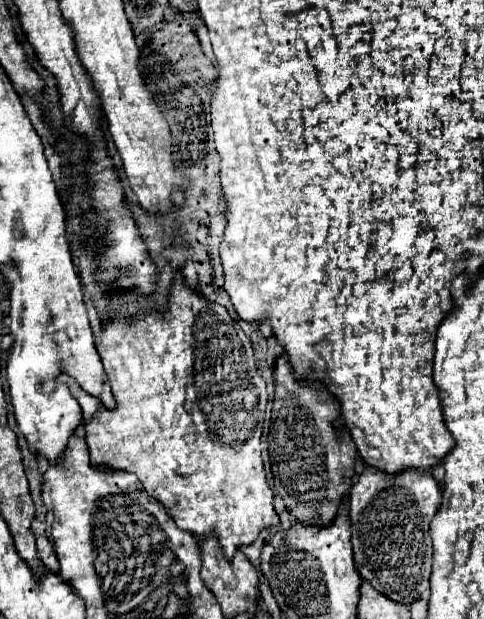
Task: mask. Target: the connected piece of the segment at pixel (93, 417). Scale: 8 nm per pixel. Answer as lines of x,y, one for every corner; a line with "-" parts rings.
176,273
172,295
170,295
170,307
164,313
150,313
150,315
144,315
144,317
140,317
136,321
124,319
124,317
112,319
112,323
108,327
102,327
102,331
96,335
96,345
98,345
98,353
100,353
102,363
104,363
104,371
106,371
106,375
110,379
112,393
116,397
116,409
114,411
104,409
104,405
96,397
88,395
72,377
60,375
60,379
68,385
70,393
76,397
76,401
82,407
86,443
88,443
92,465
106,467
110,471
132,471
142,481
144,491
148,495
152,495
154,499
158,499
166,507
166,511
170,511
168,515
172,515
172,519
176,521
176,525
180,529
190,531
190,533
200,535
200,537
216,535
218,541
220,541
220,549
222,549
222,553
224,553
224,557
228,561
234,559
234,553
240,547
252,545
262,529
272,527
272,525
280,525
280,519
278,519
278,515
274,511
274,505
272,505
274,493
266,483
266,473
264,473
264,465
262,465
262,457
260,457
260,437
262,437
262,427
264,427
264,411
266,411
266,403
268,403
266,383
258,375
258,367
256,367
256,361
254,361
254,351
252,351
252,345
250,345
246,333
226,313
224,307
214,305
208,299
204,299
202,295
194,293
190,287
184,285
184,279
178,277
178,273

